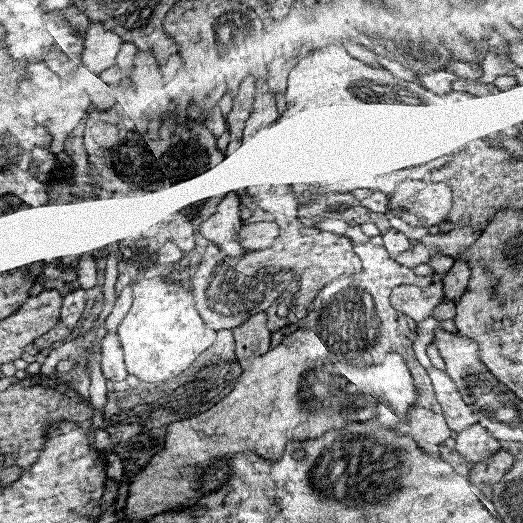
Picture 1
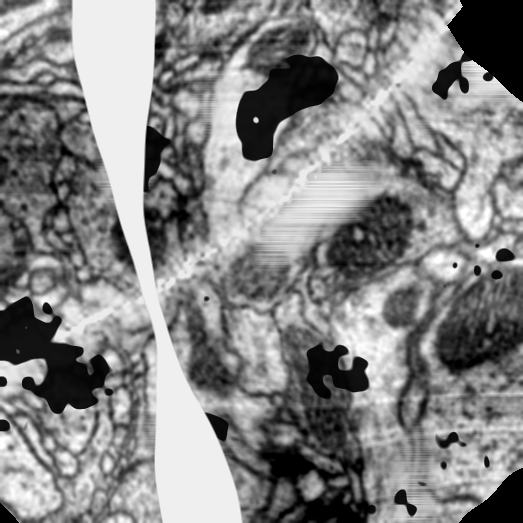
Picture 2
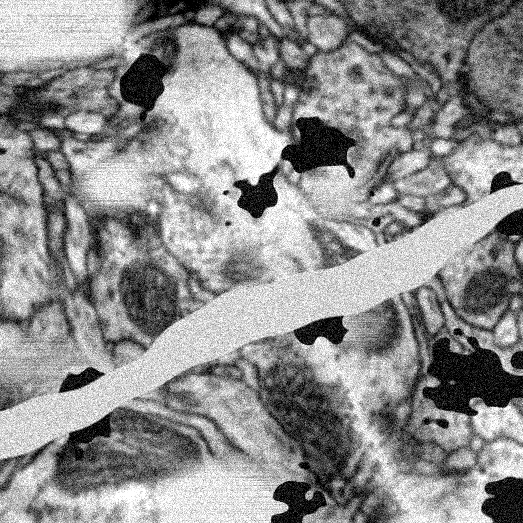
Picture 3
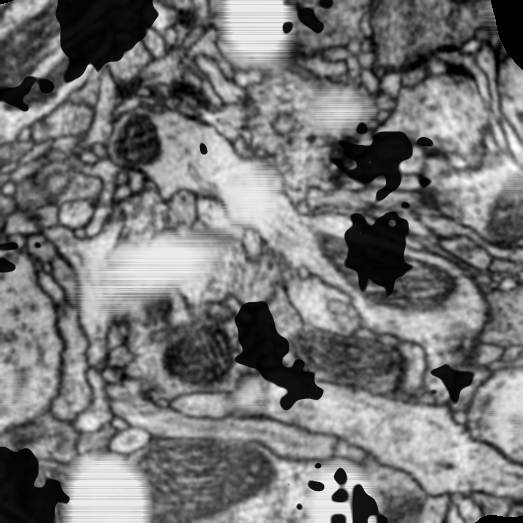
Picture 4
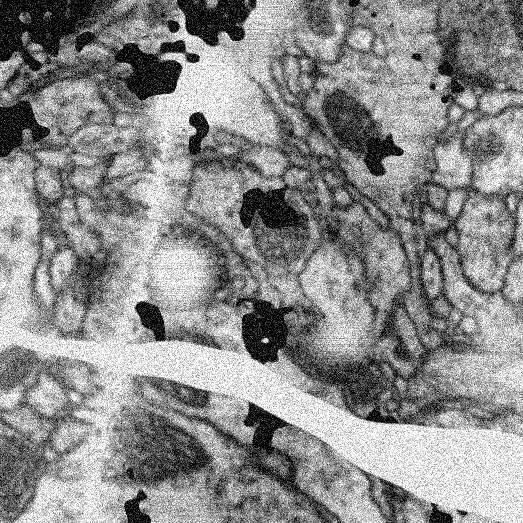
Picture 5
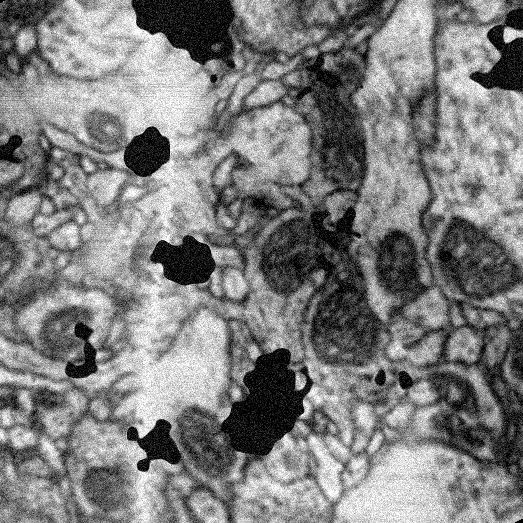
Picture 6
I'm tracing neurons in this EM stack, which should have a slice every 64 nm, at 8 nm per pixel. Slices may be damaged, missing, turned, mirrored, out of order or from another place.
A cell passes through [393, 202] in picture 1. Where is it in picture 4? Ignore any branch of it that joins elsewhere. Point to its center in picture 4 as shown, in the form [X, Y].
[76, 214]

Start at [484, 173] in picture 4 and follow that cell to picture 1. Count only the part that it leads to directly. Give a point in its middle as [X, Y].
[2, 294]

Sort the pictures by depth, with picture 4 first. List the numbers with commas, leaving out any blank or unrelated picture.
4, 3, 2, 5, 6, 1

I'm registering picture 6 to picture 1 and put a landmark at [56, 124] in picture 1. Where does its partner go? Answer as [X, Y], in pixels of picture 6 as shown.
[110, 180]

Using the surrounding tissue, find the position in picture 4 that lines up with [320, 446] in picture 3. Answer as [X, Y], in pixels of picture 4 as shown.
[386, 374]

